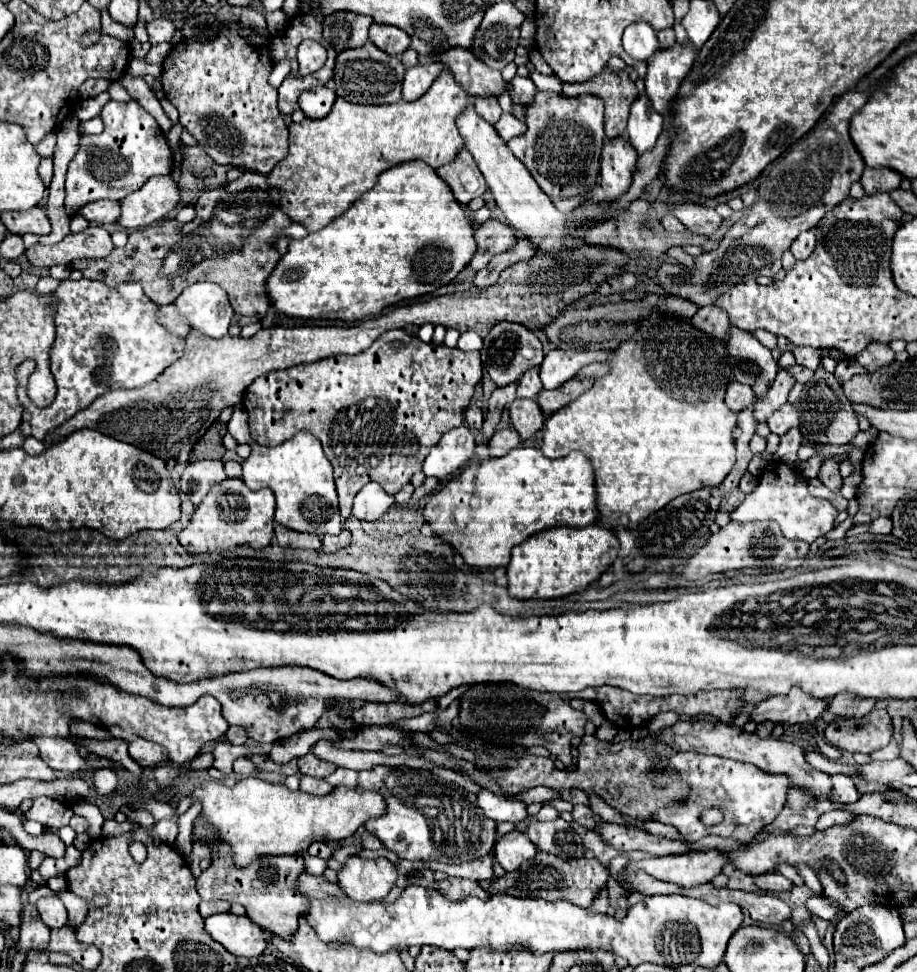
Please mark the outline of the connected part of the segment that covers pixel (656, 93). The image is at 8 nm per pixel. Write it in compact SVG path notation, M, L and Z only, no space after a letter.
M674 44L670 48L660 48L654 52L654 56L648 58L648 74L644 78L646 82L646 94L656 108L656 112L670 114L670 102L676 96L680 82L688 74L692 62L694 62L696 48L694 44Z

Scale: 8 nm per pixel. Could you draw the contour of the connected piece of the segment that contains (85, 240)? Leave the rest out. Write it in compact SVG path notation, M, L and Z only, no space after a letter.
M100 224L88 226L84 232L68 234L62 242L54 246L34 244L26 250L26 258L32 266L54 266L70 264L76 258L106 258L112 252L114 244L110 234Z

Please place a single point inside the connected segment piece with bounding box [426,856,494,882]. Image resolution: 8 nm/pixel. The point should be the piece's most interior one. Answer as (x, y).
(481, 869)

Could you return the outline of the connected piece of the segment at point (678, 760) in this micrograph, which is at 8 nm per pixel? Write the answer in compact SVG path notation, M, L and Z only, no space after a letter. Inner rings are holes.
M678 752L670 758L670 764L686 782L692 784L692 794L684 804L658 810L656 818L658 822L676 826L678 832L690 842L696 842L708 834L750 842L766 824L774 822L784 808L788 776L770 776L766 772L758 772L758 768L752 764L742 764L720 756L704 756L698 752ZM708 808L720 808L724 814L724 820L710 828L700 820L702 812Z

